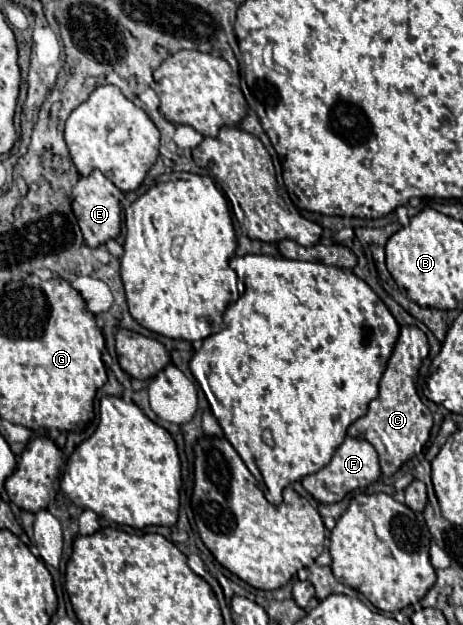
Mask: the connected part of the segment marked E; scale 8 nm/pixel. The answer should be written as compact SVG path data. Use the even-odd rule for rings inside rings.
M93 171L89 177L81 177L73 187L73 213L89 247L99 247L109 239L115 239L121 231L121 203L115 193L119 193L117 187L101 171Z

